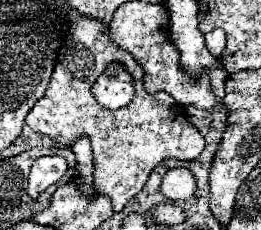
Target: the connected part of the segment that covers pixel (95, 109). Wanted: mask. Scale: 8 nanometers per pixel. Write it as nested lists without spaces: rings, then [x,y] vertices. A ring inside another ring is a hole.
[[[78,19],[68,35],[68,43],[60,47],[60,63],[56,63],[56,73],[52,73],[52,83],[48,85],[48,95],[36,103],[28,113],[26,125],[38,133],[52,137],[62,147],[72,147],[82,135],[90,139],[94,151],[94,185],[96,191],[112,199],[114,213],[122,211],[124,205],[142,191],[152,169],[170,157],[192,161],[204,149],[204,137],[188,123],[184,115],[186,107],[176,103],[168,93],[148,95],[142,85],[144,71],[140,65],[120,51],[106,31],[102,31],[92,19]],[[110,63],[122,63],[134,79],[134,97],[128,107],[116,111],[104,109],[92,95],[94,81],[104,73]]]

